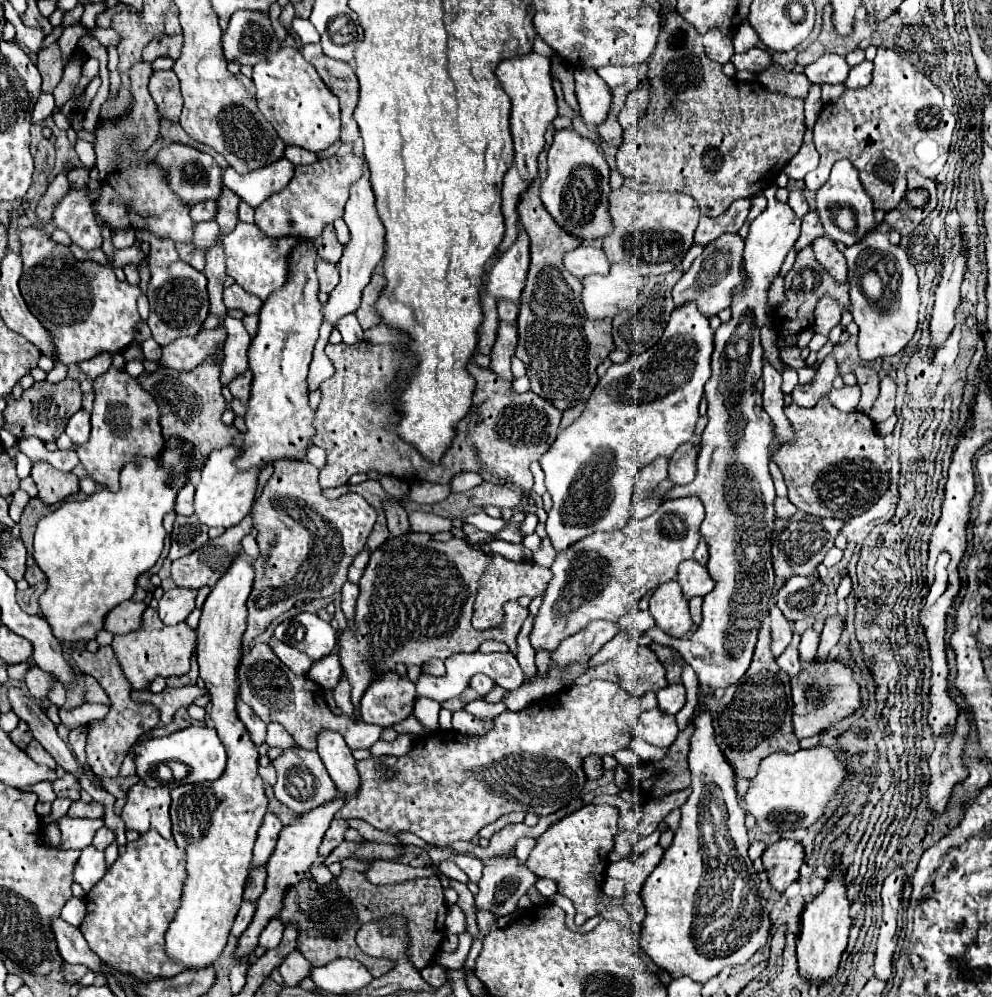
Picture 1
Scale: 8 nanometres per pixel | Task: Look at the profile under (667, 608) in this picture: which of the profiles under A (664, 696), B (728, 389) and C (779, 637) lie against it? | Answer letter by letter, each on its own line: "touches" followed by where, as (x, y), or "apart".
A: apart
B: touches (666, 633)
C: apart

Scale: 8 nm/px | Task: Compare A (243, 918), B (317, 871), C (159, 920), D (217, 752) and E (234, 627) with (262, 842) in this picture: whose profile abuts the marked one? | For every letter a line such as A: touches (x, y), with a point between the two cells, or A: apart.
A: apart
B: apart
C: apart
D: apart
E: touches (255, 838)

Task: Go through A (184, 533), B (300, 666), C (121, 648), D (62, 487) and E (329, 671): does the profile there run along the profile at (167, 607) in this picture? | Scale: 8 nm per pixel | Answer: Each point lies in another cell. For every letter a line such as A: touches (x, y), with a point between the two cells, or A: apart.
A: apart
B: apart
C: touches (168, 624)
D: apart
E: apart

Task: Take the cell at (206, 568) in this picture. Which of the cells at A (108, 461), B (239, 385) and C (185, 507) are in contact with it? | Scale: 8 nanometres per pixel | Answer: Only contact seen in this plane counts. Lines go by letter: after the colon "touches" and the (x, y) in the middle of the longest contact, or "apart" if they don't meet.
A: apart
B: apart
C: apart

